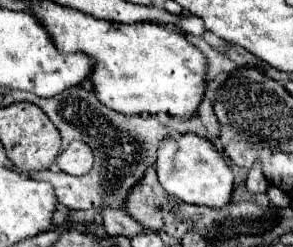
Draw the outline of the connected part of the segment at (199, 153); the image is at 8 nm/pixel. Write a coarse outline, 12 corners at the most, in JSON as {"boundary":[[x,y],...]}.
{"boundary":[[208,139],[158,147],[162,187],[186,203],[224,207],[234,173]]}

